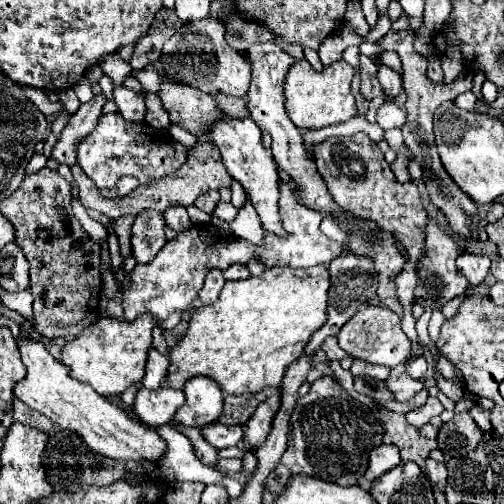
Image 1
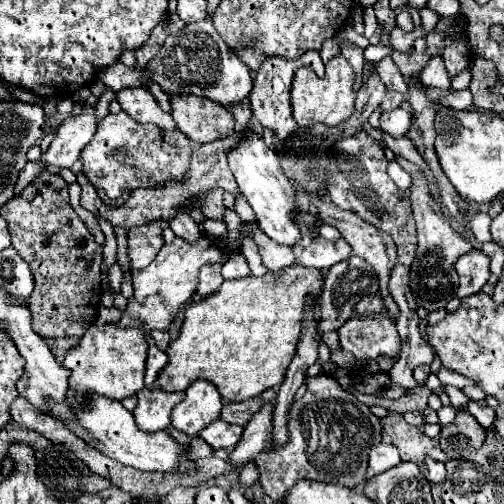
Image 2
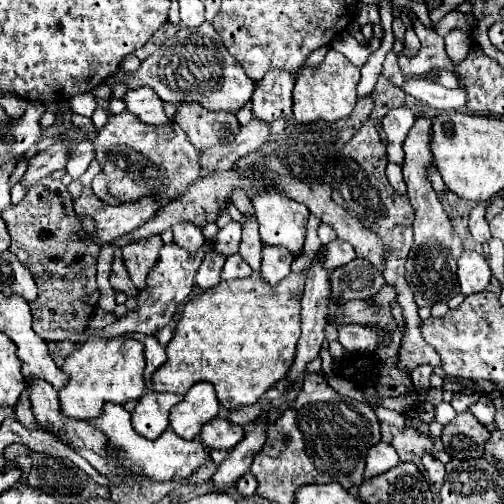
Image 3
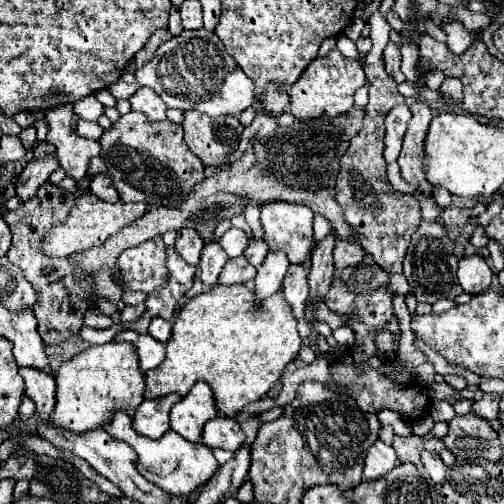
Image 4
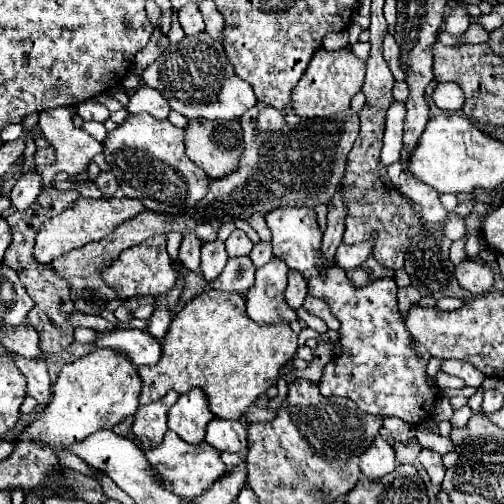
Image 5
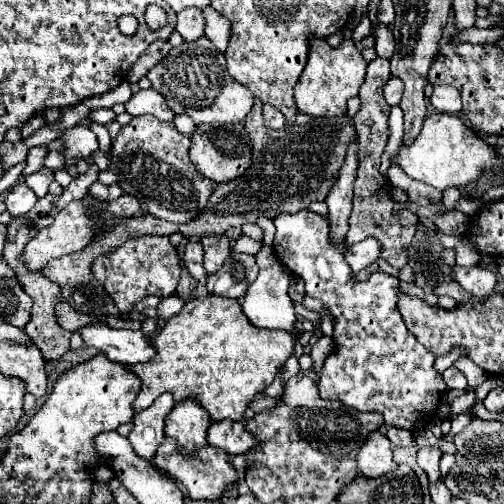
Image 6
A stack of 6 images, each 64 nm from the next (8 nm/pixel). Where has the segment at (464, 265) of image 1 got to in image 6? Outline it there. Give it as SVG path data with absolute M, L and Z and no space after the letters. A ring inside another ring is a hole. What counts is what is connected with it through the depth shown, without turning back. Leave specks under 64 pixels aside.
M456 266L456 280L476 298L488 298L496 286L496 274L484 266Z

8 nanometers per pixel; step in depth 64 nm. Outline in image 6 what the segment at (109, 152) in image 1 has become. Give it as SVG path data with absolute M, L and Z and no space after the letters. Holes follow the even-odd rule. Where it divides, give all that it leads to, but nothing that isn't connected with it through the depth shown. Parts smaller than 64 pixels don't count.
M136 116L112 142L110 168L118 176L122 190L136 196L148 214L174 224L186 224L206 210L208 198L214 192L214 182L200 176L190 162L188 148L190 136L180 134L174 122L160 122L154 116Z

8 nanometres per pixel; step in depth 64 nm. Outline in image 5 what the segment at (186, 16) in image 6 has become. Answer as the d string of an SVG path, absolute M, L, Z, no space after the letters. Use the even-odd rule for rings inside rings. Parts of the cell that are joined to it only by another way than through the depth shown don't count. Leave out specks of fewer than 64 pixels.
M186 4L184 8L180 8L178 22L180 22L186 36L196 36L198 32L204 30L204 20L198 10L198 4Z

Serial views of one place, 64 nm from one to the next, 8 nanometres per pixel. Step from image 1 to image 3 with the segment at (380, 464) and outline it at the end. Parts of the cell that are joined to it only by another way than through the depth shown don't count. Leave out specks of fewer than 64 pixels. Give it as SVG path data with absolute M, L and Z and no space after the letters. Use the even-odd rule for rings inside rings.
M378 442L376 446L372 446L368 450L364 478L372 478L372 476L378 476L382 472L388 472L396 464L400 464L400 460L396 456L396 450L390 444L386 444L386 442Z

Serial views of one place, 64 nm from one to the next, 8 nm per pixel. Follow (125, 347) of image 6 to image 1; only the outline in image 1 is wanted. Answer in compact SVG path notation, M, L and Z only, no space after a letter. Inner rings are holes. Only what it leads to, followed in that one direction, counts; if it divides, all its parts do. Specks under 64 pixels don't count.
M150 348L146 362L146 376L142 380L144 388L160 388L162 382L166 380L166 372L168 372L168 356Z

